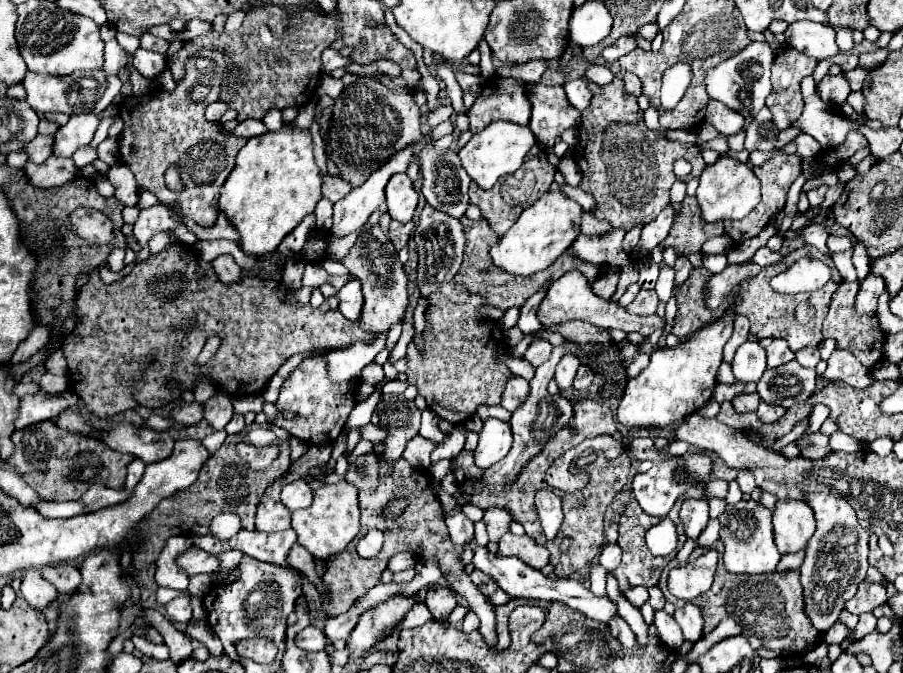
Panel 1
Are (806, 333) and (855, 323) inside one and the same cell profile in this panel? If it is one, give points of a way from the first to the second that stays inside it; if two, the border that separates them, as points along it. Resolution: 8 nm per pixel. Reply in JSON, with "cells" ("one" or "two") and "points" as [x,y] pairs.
{"cells":"two","points":[[824,338],[822,333],[824,319],[826,318],[826,313],[828,313],[831,298],[838,290],[838,285],[843,281]]}

